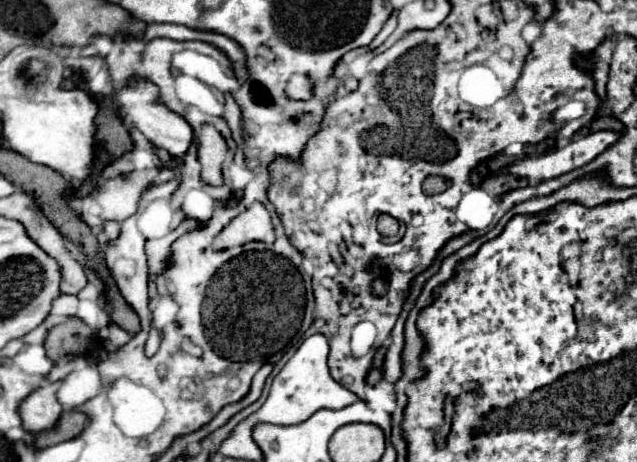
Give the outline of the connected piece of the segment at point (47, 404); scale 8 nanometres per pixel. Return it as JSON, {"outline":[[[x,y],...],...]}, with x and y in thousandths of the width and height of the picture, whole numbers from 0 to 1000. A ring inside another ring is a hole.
{"outline":[[[71,827],[30,874],[30,900],[42,935],[77,931],[77,922],[89,913],[96,896],[96,874],[89,870],[86,857],[89,844],[93,844],[93,827]]]}

